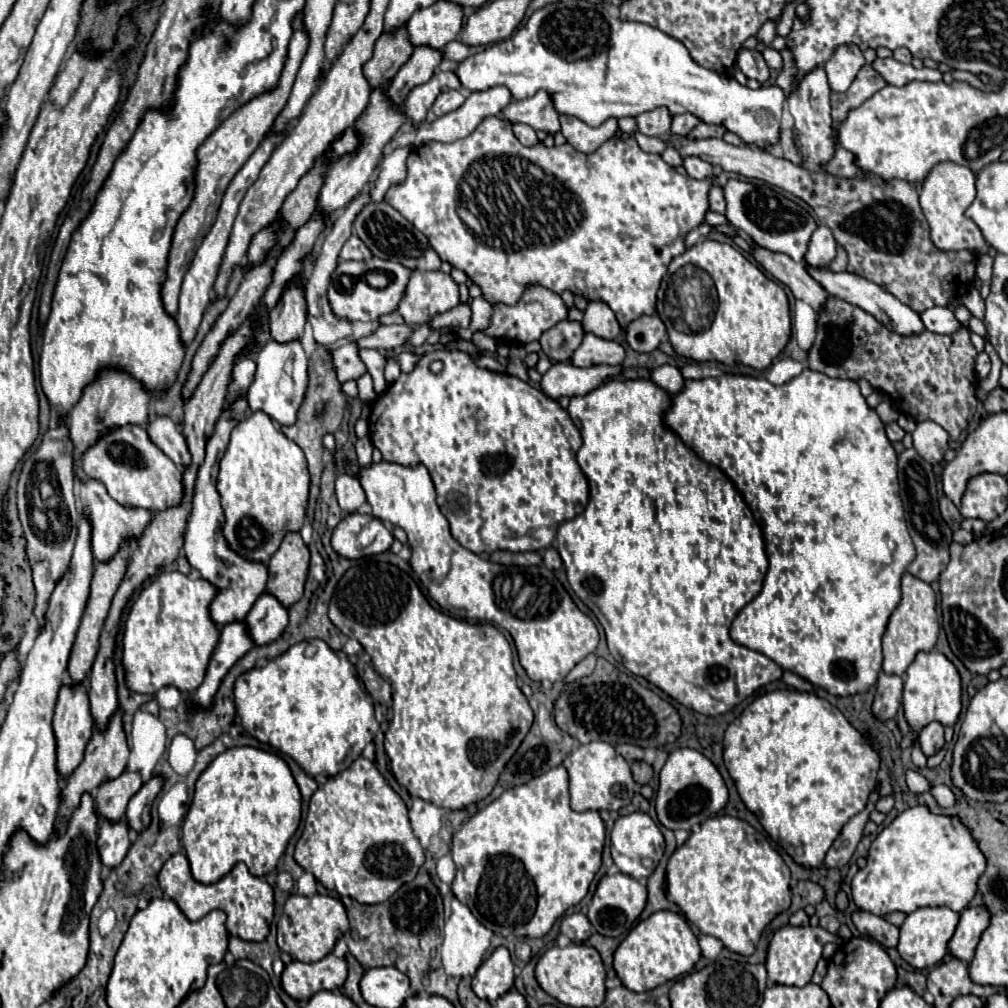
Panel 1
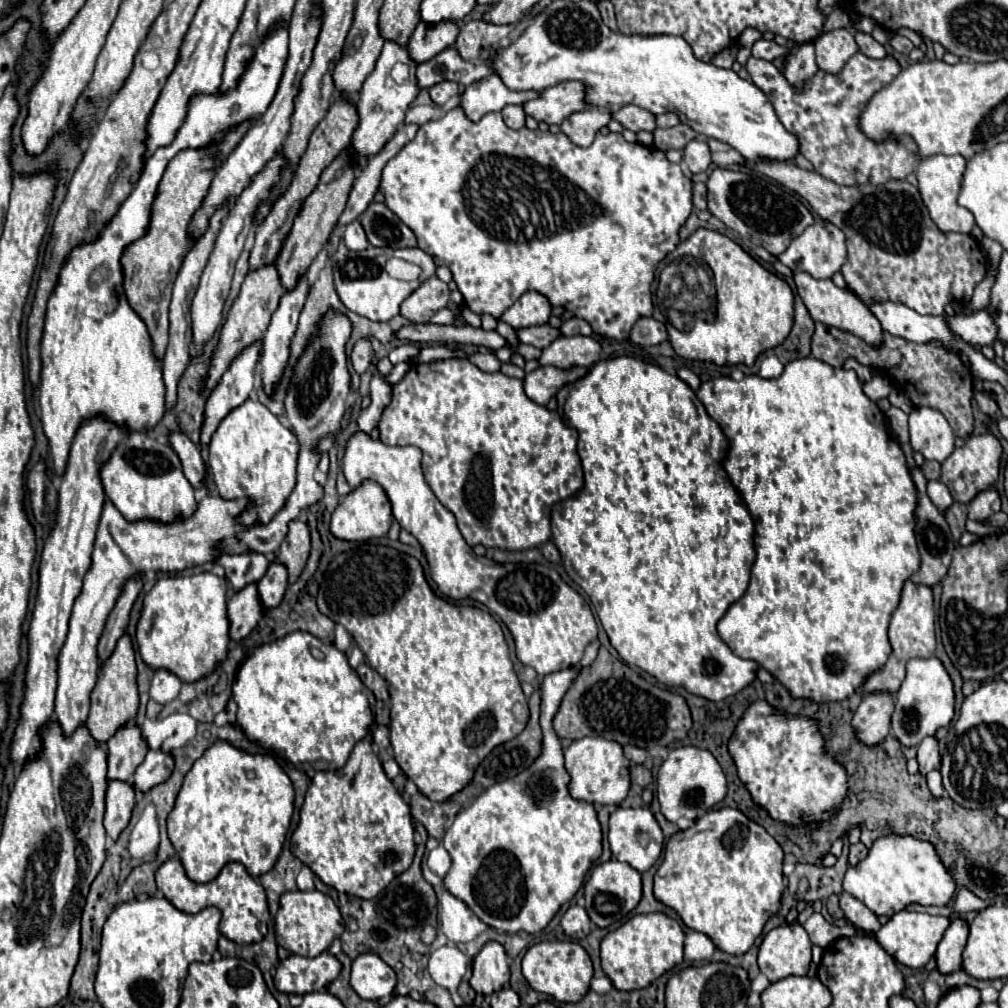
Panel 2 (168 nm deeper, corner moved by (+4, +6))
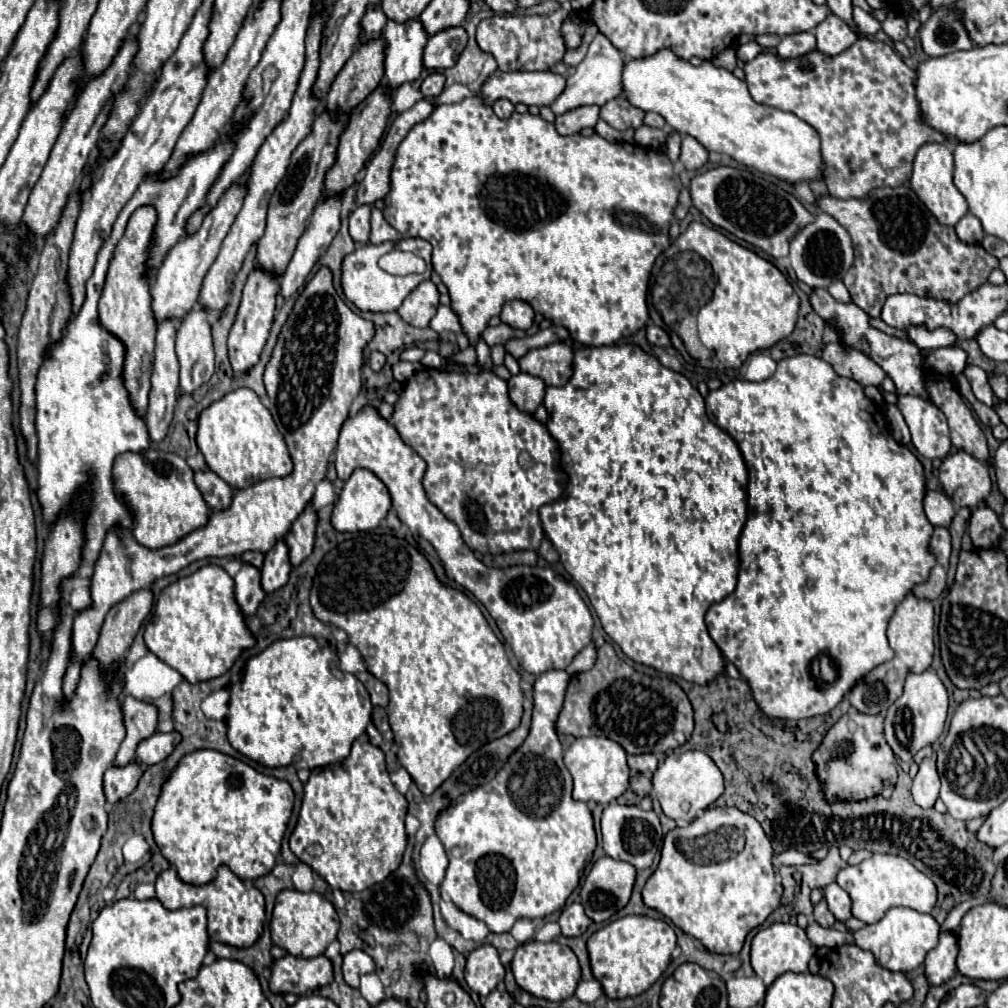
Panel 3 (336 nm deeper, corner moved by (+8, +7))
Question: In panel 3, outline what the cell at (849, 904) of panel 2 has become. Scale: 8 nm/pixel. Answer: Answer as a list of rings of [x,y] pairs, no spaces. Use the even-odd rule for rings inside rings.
[[[832,883],[824,889],[824,897],[828,901],[828,909],[832,911],[832,915],[838,919],[838,921],[846,921],[852,917],[852,901],[848,897],[848,893],[838,885],[838,883]]]

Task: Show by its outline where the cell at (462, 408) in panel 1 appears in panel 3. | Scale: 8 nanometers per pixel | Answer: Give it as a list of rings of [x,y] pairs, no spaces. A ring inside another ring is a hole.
[[[422,367],[404,383],[388,421],[398,431],[400,439],[426,461],[422,483],[428,499],[458,525],[464,543],[472,551],[496,555],[540,547],[544,531],[538,509],[546,503],[554,503],[564,493],[568,475],[562,469],[558,441],[548,433],[546,425],[534,419],[534,415],[520,411],[512,403],[504,379],[492,371],[456,373]],[[520,451],[528,451],[532,459],[528,471],[518,465]]]

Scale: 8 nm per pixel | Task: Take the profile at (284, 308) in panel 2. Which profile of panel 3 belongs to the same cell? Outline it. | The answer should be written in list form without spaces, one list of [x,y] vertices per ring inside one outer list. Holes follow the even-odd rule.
[[[328,197],[328,199],[320,201],[318,207],[314,209],[312,219],[310,219],[310,223],[308,223],[304,235],[300,237],[298,247],[296,247],[296,251],[294,251],[290,263],[288,263],[288,269],[286,269],[286,273],[282,275],[282,279],[280,279],[280,291],[278,291],[278,295],[280,295],[284,301],[290,299],[290,297],[306,283],[308,275],[312,273],[312,269],[314,269],[314,265],[318,263],[318,259],[320,259],[320,257],[326,253],[326,249],[330,247],[330,243],[332,243],[334,235],[338,233],[338,229],[340,229],[340,197]]]

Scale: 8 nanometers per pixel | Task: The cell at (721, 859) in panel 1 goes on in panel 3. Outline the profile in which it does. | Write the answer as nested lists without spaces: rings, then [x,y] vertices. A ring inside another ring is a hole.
[[[736,807],[706,809],[704,815],[694,819],[688,827],[676,827],[668,831],[660,855],[662,859],[658,869],[650,875],[642,891],[644,903],[660,911],[684,933],[702,941],[702,945],[712,953],[740,953],[746,935],[754,927],[760,927],[780,905],[782,885],[778,883],[772,867],[772,843],[766,837],[762,825],[752,815],[742,813]]]

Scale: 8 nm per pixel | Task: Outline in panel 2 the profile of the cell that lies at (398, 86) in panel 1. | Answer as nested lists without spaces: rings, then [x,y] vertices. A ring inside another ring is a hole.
[[[420,22],[408,42],[408,50],[418,64],[426,62],[444,48],[454,46],[458,32],[460,30],[456,22],[440,22],[440,26],[428,26],[426,22]]]

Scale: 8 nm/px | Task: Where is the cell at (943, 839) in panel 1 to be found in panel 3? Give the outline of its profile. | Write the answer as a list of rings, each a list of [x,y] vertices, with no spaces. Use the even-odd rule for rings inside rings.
[[[874,853],[858,865],[848,865],[838,873],[836,881],[852,899],[852,915],[862,919],[864,923],[876,923],[884,917],[890,907],[910,907],[920,913],[930,913],[936,903],[936,885],[934,881],[918,871],[910,861],[890,855],[890,853]]]

